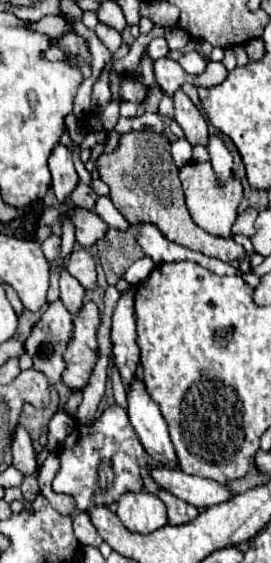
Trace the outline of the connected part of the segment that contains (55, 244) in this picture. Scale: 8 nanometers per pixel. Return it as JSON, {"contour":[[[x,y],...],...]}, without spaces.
{"contour":[[[51,234],[43,244],[43,252],[45,252],[45,258],[51,262],[59,256],[59,236],[57,234]]]}

